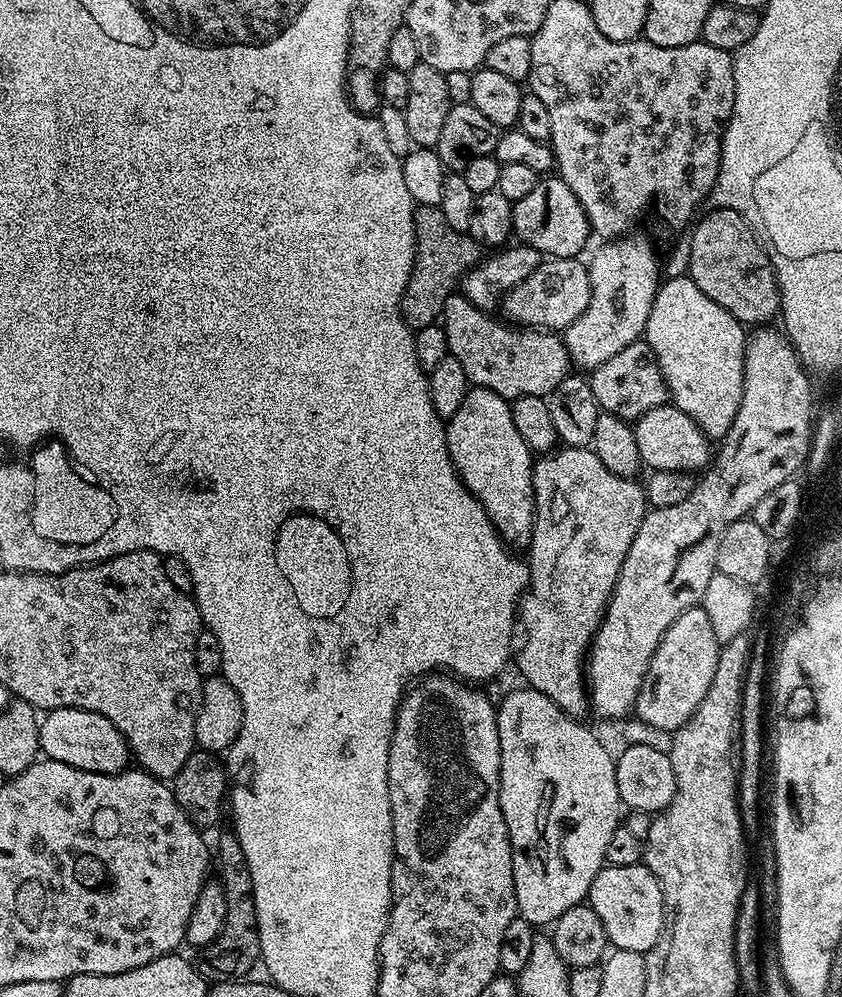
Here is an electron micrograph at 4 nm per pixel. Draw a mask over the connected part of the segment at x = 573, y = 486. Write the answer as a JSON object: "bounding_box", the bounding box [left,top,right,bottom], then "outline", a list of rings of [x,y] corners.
{"bounding_box":[518,446,646,718],"outline":[[[567,446],[557,447],[547,453],[543,458],[535,461],[532,470],[532,485],[536,495],[536,521],[532,527],[532,542],[526,552],[528,569],[532,571],[532,582],[528,585],[528,591],[524,593],[518,605],[518,624],[524,628],[525,644],[518,648],[518,660],[520,656],[520,672],[524,675],[523,683],[527,687],[538,690],[546,694],[567,716],[584,718],[589,715],[590,705],[588,703],[588,690],[586,687],[586,657],[592,647],[592,639],[596,636],[596,631],[600,629],[600,619],[604,617],[604,611],[608,608],[608,599],[612,597],[614,586],[620,577],[622,562],[630,550],[630,542],[634,542],[634,534],[638,534],[638,526],[642,526],[644,513],[646,511],[646,501],[644,489],[635,479],[618,474],[610,474],[606,466],[602,466],[601,460],[595,456],[591,447],[570,448]]]}

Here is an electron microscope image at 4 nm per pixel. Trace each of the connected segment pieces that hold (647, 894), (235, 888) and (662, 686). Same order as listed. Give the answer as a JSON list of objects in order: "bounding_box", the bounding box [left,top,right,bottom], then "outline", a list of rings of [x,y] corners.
[{"bounding_box":[587,862,666,953],"outline":[[[643,862],[634,866],[614,866],[608,864],[601,868],[594,878],[588,891],[587,904],[592,907],[594,914],[602,921],[602,930],[606,930],[606,938],[613,949],[634,950],[635,952],[651,953],[650,950],[661,940],[666,932],[666,905],[664,892],[660,889],[658,878]]]},{"bounding_box":[202,834,261,980],"outline":[[[228,834],[220,840],[220,872],[218,879],[224,886],[226,894],[226,922],[222,926],[222,934],[214,943],[203,949],[202,956],[212,971],[212,980],[243,980],[252,967],[261,963],[260,939],[258,938],[258,914],[254,910],[254,886],[250,882],[250,870],[246,866],[246,854],[242,854],[242,846],[237,842],[235,835]]]},{"bounding_box":[634,606,721,734],"outline":[[[702,606],[686,610],[666,630],[662,642],[658,642],[658,650],[654,650],[654,658],[650,662],[648,672],[640,687],[634,709],[635,719],[640,719],[641,725],[657,728],[665,734],[671,734],[681,728],[685,722],[698,710],[702,698],[706,698],[706,690],[710,690],[710,682],[714,682],[714,670],[718,670],[718,654],[721,640],[714,634],[714,625],[710,622],[710,614]]]}]

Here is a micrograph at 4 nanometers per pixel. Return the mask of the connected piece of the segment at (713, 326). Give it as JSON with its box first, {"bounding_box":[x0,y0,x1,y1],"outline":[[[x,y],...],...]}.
{"bounding_box":[642,274,746,442],"outline":[[[681,274],[667,280],[668,277],[657,287],[654,306],[650,306],[650,318],[644,327],[642,339],[650,346],[650,350],[654,350],[654,358],[658,358],[671,403],[682,410],[682,414],[690,414],[709,441],[719,442],[730,430],[734,414],[738,414],[738,406],[742,402],[746,328],[734,318],[734,314],[722,310],[718,302],[706,298],[691,276]]]}

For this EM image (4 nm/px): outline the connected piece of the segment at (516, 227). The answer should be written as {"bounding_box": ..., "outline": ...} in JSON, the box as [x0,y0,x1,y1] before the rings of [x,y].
{"bounding_box":[512,178,590,260],"outline":[[[552,178],[540,179],[526,198],[513,203],[512,231],[523,243],[537,248],[541,257],[557,260],[579,257],[590,237],[586,210],[582,210],[582,202],[574,198],[574,190],[570,190],[564,180],[548,179]]]}

